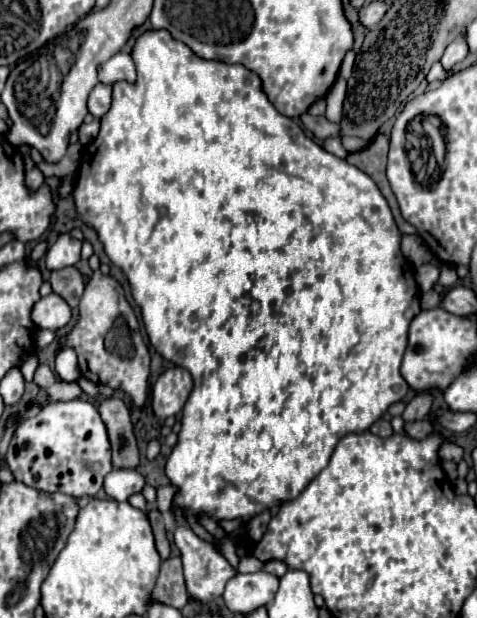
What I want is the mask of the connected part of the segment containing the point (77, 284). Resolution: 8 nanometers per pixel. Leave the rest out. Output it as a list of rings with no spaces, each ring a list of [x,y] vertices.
[[[75,266],[53,270],[49,282],[51,282],[55,294],[59,294],[71,308],[77,308],[77,304],[79,304],[79,300],[83,296],[85,284],[83,284],[81,272]]]

